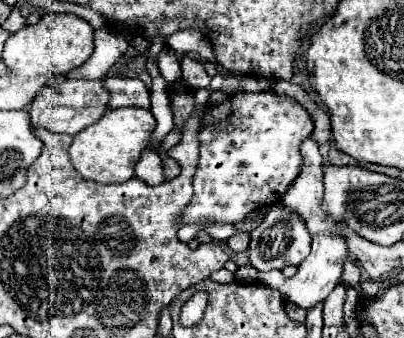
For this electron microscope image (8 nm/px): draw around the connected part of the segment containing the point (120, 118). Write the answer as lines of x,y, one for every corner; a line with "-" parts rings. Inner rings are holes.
115,108
107,110
103,118
79,134
73,136
73,144
69,146
69,160
73,168
87,180
101,184
125,182
135,174
135,162
139,154
149,142
149,136
155,128
155,118
151,110
139,108

